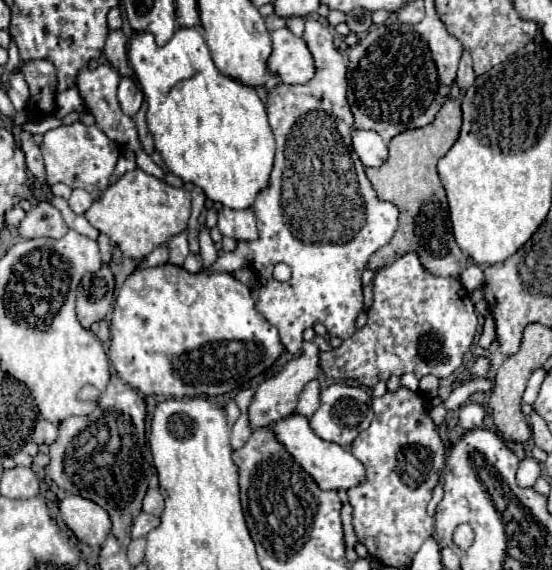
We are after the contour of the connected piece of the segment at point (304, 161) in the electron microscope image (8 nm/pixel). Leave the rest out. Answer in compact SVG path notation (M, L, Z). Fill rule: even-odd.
M306 17L306 29L304 29L304 35L302 35L302 37L304 37L304 41L306 41L310 53L314 55L316 75L314 75L308 83L304 83L304 85L288 85L288 89L278 89L278 85L276 85L276 87L272 87L270 93L268 93L268 119L270 119L270 127L272 127L274 137L276 137L276 161L274 161L274 171L272 171L272 175L270 175L270 185L268 185L268 189L266 189L266 191L260 191L258 197L256 197L256 203L254 203L254 211L256 211L256 219L258 219L258 233L260 233L260 237L258 237L256 241L250 241L250 243L240 241L234 253L222 253L214 265L202 269L202 271L208 273L208 275L210 275L210 273L232 273L232 271L238 271L240 267L244 267L244 265L248 265L250 269L254 269L254 271L258 273L258 277L260 277L260 283L262 283L262 285L260 285L258 299L256 299L256 311L258 311L260 315L264 315L264 317L278 329L280 339L282 339L286 351L290 351L294 357L302 355L302 345L304 345L304 337L302 337L302 335L304 335L304 331L306 331L306 329L312 329L316 323L322 323L322 325L328 329L328 335L330 335L330 337L340 337L340 339L348 339L350 335L354 335L354 333L358 331L358 327L356 327L358 315L360 315L360 313L366 313L364 295L362 295L362 271L366 269L368 259L370 259L380 247L384 247L384 245L392 239L392 235L394 235L394 231L396 231L396 227L398 227L398 207L396 207L394 203L390 203L390 201L382 201L382 199L376 195L376 191L372 189L372 185L370 185L370 181L368 181L368 177L366 177L366 173L364 173L362 161L360 161L358 155L352 151L350 133L352 133L352 127L354 127L354 125L352 125L352 113L350 113L350 107L348 107L348 101L346 101L346 89L348 89L348 83L346 83L346 59L336 51L330 29L328 29L322 21L318 21L316 17ZM276 263L286 263L286 265L290 265L290 269L292 269L292 279L290 279L288 283L274 281L272 269L274 269Z

